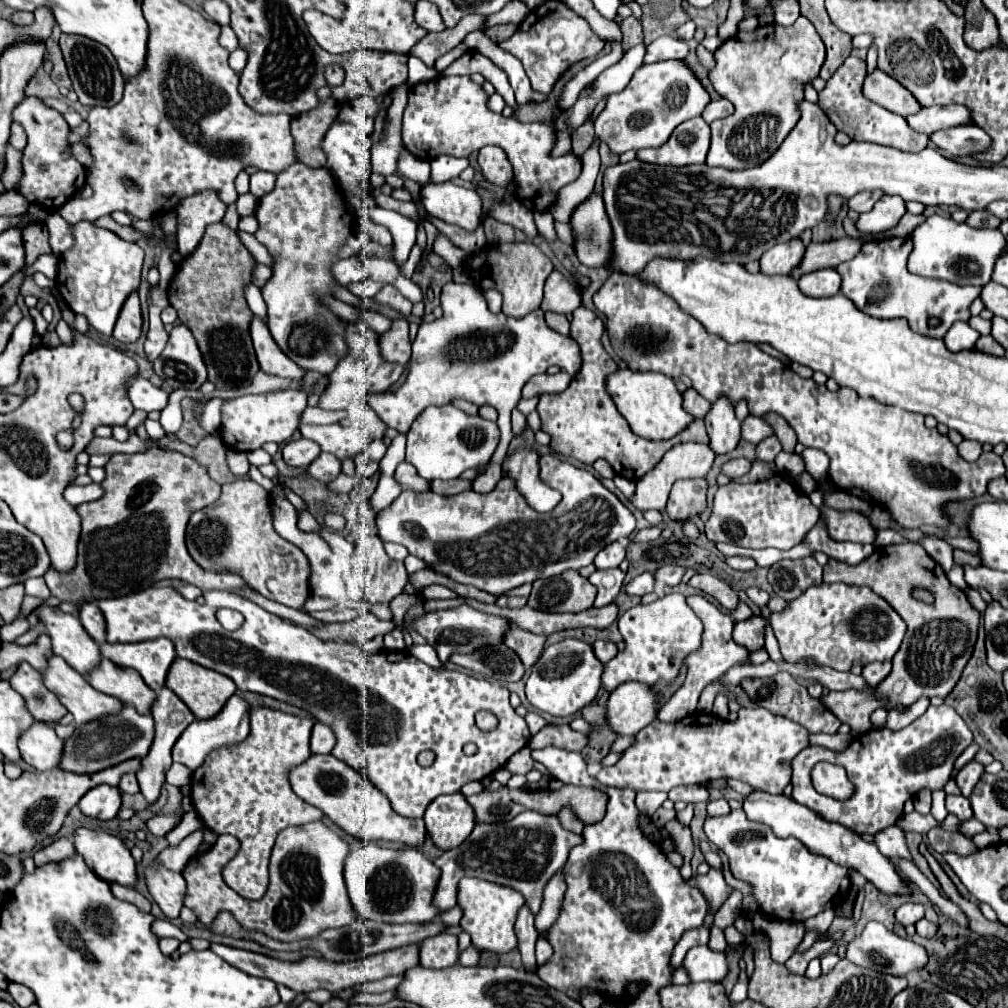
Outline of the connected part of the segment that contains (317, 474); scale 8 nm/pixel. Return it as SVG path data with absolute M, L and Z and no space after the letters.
M321 453L309 467L307 473L321 481L321 483L331 483L339 473L341 473L341 461L335 455L329 453Z

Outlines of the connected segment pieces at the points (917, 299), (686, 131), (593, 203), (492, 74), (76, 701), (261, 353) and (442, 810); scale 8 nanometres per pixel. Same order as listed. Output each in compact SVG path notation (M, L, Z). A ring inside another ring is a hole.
M893 237L893 239L865 243L851 261L845 261L835 267L841 275L841 293L871 317L881 317L881 319L903 317L909 321L915 333L929 337L943 337L955 321L969 319L969 305L973 299L979 297L981 287L971 287L971 285L959 287L955 283L911 275L905 267L909 251L911 251L909 237L907 239ZM931 315L941 319L941 325L937 329L931 329L927 325L927 317Z
M693 117L673 131L669 141L657 149L637 151L637 159L653 165L699 165L709 149L709 125L703 117Z
M591 195L571 215L575 235L575 253L589 267L603 267L611 257L611 227L605 215L603 199Z
M471 49L465 51L463 57L455 59L441 75L471 75L471 73L481 73L487 81L491 81L495 85L497 93L505 99L507 105L517 107L515 105L515 97L513 97L513 89L509 85L507 73L501 67L497 67L491 59L483 57L477 51L471 51Z
M53 655L53 657L49 659L47 671L43 671L41 675L43 675L43 679L45 679L47 689L53 691L53 693L59 697L59 701L67 707L67 711L75 717L77 727L81 727L81 725L85 725L85 723L91 723L91 721L97 721L97 719L107 717L107 715L117 715L117 713L123 709L123 703L121 703L119 699L115 699L115 697L111 697L111 695L105 695L105 693L93 689L83 675L79 675L75 669L71 669L71 667L69 667L61 657L57 657L57 655Z
M253 315L251 325L251 339L253 339L253 347L259 359L259 365L263 371L269 371L273 375L281 375L281 377L289 377L289 379L299 379L305 371L301 367L297 367L297 363L293 363L273 341L267 323L263 319L257 319L257 315Z
M439 795L423 815L427 833L433 843L447 851L461 845L475 827L473 807L469 807L465 795Z

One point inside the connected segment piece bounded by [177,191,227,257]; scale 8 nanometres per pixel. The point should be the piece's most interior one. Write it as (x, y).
(195, 213)

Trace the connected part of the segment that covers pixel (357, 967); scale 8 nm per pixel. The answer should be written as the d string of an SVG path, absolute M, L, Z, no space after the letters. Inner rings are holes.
M211 943L209 947L213 953L217 953L221 959L225 959L229 965L255 975L255 977L265 977L271 979L275 983L281 983L289 989L293 989L295 993L309 993L313 989L327 989L333 995L337 995L337 991L349 989L349 987L361 987L367 981L377 981L389 975L401 975L407 969L417 967L417 945L407 945L407 947L399 947L399 949L391 949L385 953L375 953L363 959L355 959L355 961L339 961L339 963L331 963L327 959L321 957L303 957L299 961L281 961L275 957L267 957L261 953L253 953L253 951L245 951L245 949L235 949L235 947L227 947L221 943Z

